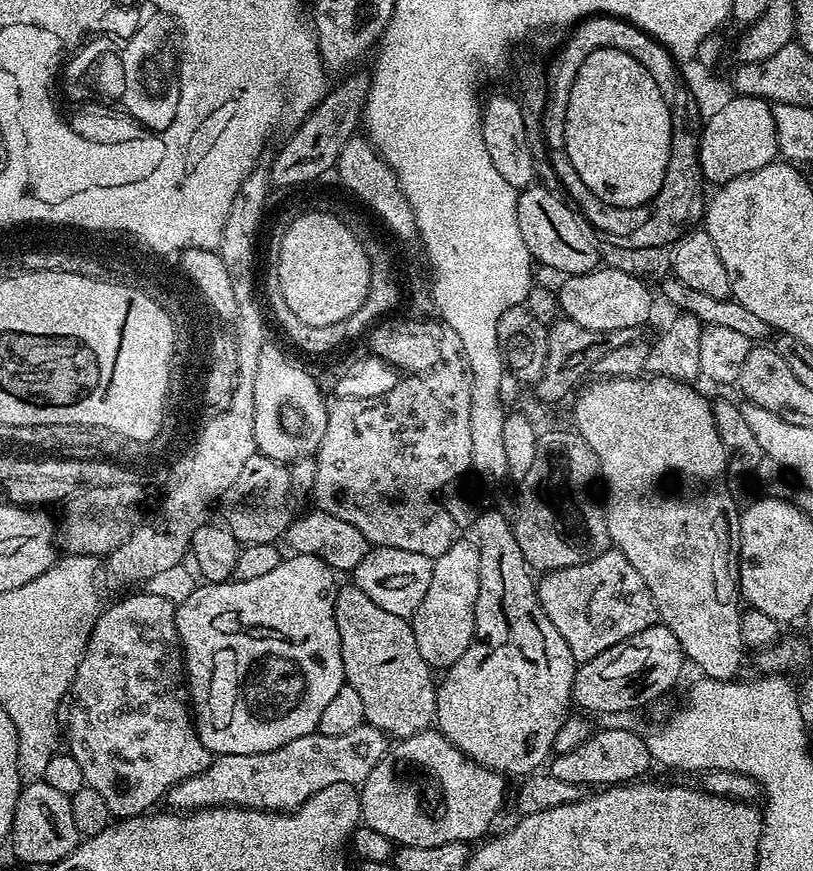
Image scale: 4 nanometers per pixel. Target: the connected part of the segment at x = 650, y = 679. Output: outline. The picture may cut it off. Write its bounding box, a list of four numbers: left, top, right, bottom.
[572,622,686,712]

